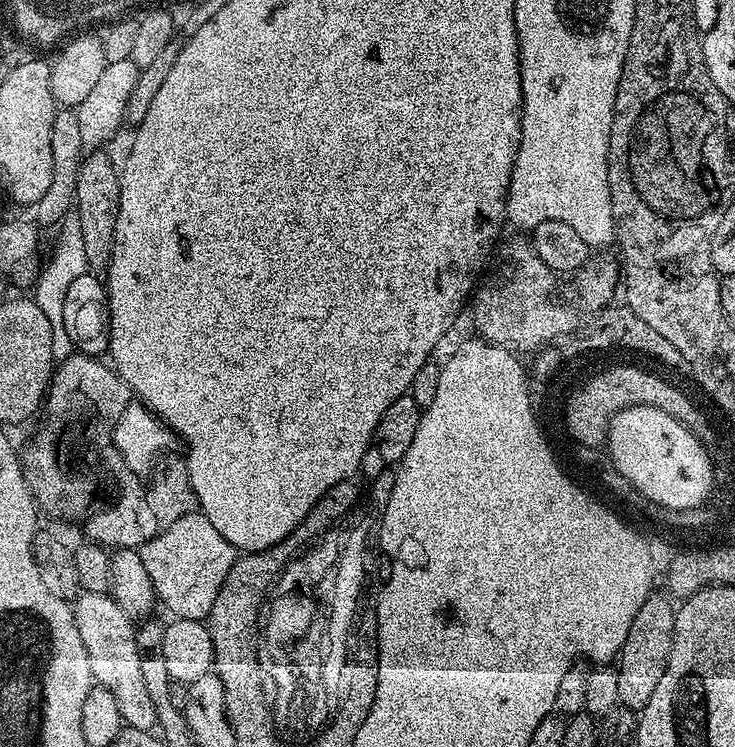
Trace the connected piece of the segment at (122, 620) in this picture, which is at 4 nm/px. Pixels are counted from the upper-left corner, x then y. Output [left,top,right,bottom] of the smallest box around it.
[72,591,157,731]

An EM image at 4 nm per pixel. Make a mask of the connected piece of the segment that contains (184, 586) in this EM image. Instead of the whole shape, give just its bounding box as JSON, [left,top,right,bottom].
[138,510,238,622]

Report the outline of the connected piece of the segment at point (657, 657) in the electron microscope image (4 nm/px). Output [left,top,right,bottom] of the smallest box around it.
[618,594,676,710]

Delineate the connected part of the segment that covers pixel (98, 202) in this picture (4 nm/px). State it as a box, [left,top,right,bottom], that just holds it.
[74,150,120,273]

